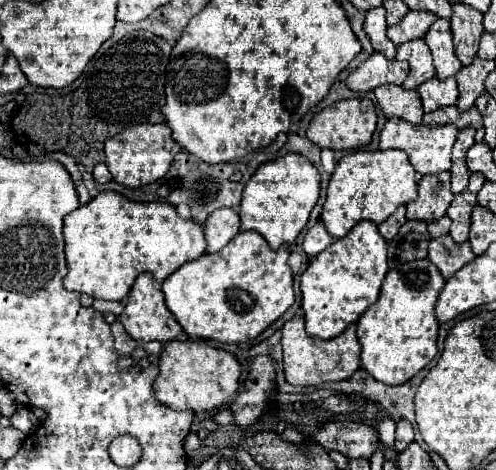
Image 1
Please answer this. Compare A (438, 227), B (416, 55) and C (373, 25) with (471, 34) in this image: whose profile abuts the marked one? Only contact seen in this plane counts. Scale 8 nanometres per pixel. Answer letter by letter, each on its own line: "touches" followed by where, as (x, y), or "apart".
A: apart
B: apart
C: apart

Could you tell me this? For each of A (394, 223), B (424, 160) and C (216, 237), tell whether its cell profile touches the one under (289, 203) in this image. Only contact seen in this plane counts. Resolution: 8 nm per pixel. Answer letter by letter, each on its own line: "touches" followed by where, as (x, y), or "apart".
A: apart
B: apart
C: touches (239, 219)

